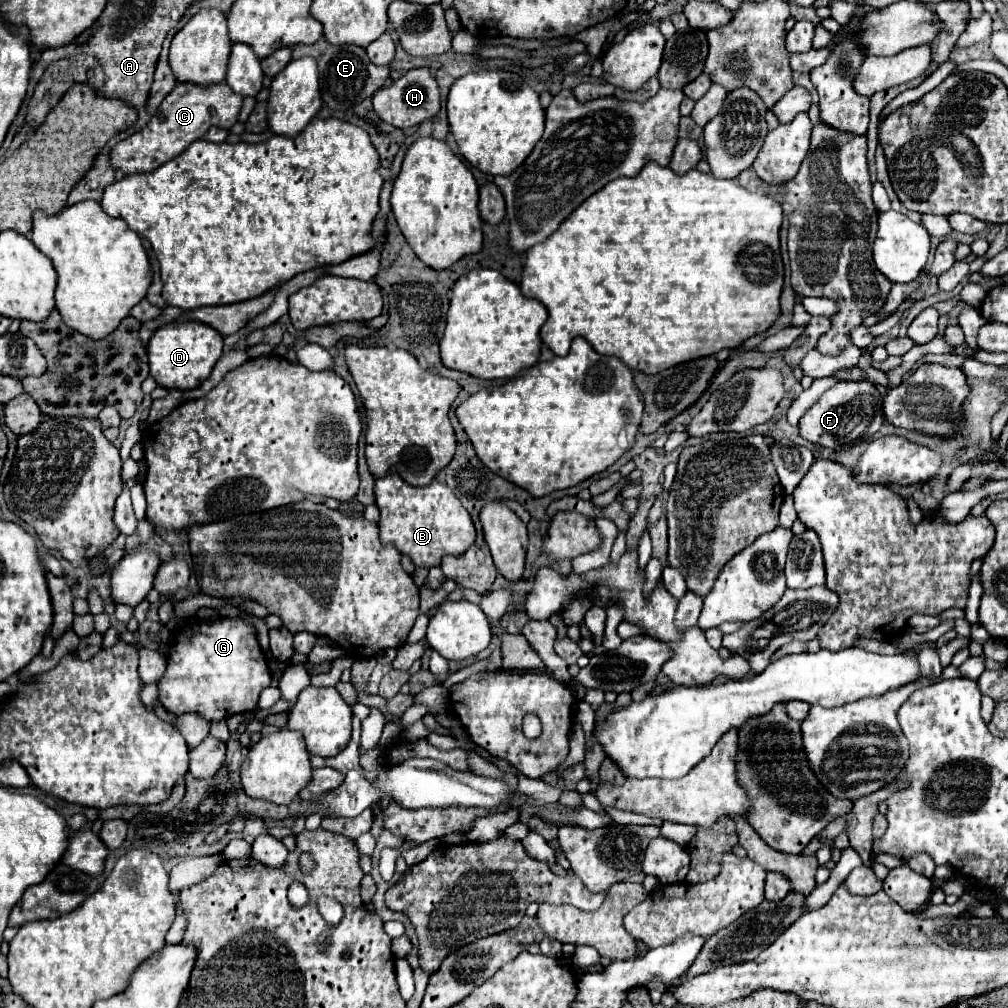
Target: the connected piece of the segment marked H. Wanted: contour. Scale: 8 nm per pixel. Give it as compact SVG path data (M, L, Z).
M412 68L402 78L398 78L388 88L380 88L374 96L374 112L388 124L396 128L410 128L428 118L434 118L440 112L440 90L432 74L432 68Z

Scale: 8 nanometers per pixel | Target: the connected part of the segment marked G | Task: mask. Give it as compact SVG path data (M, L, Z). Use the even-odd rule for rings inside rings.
M242 618L216 622L186 620L166 654L168 668L160 688L160 704L172 714L198 712L206 720L222 720L254 710L258 696L270 686L270 672L256 640L256 630Z

